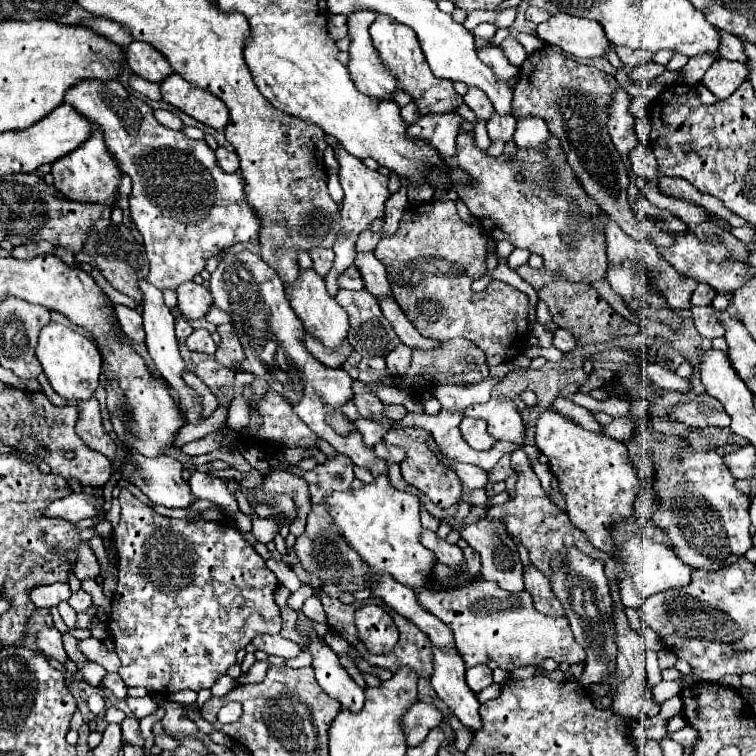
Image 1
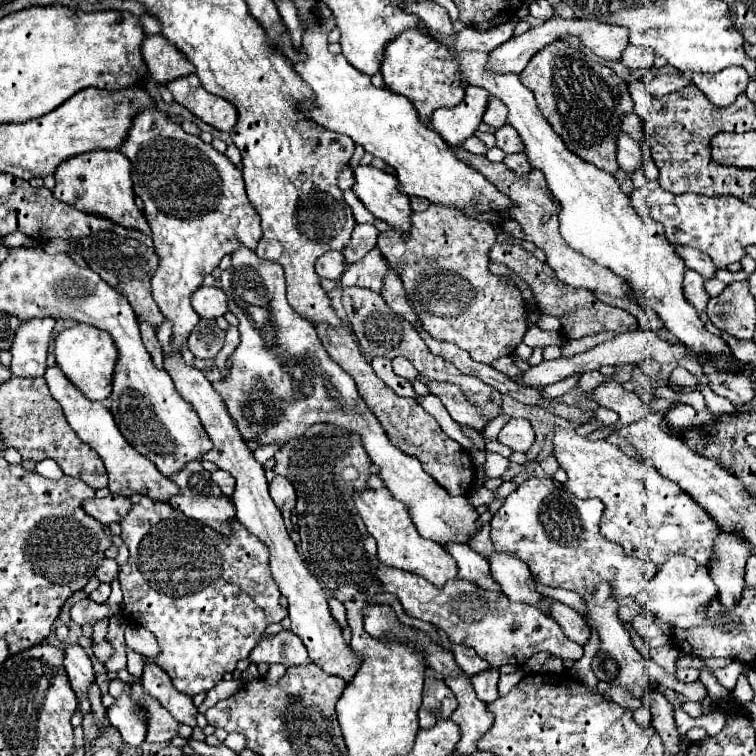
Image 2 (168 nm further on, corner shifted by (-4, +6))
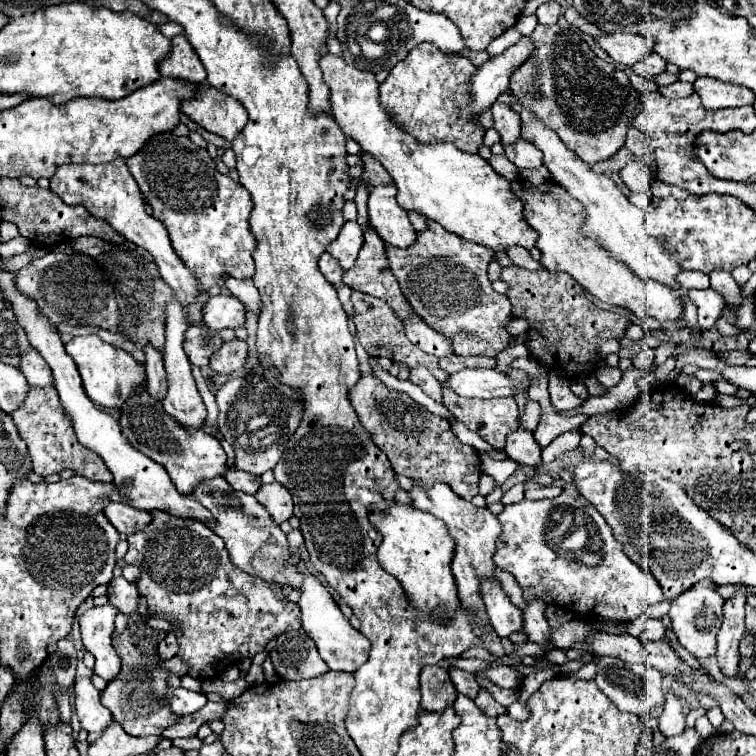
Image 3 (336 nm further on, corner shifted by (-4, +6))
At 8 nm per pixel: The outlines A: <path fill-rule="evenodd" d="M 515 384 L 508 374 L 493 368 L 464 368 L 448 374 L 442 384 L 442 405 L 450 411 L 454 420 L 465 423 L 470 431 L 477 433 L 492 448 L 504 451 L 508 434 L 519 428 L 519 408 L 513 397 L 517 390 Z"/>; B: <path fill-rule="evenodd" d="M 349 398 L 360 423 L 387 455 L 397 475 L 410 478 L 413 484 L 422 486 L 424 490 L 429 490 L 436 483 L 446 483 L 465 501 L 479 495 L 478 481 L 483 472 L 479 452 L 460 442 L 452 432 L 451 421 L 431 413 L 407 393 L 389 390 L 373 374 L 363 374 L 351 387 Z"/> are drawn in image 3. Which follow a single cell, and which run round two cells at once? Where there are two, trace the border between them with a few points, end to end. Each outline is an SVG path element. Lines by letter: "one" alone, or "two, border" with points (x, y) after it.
A: two, border (443, 388), (450, 388), (461, 396), (466, 397), (491, 398), (506, 395), (512, 396)
B: one

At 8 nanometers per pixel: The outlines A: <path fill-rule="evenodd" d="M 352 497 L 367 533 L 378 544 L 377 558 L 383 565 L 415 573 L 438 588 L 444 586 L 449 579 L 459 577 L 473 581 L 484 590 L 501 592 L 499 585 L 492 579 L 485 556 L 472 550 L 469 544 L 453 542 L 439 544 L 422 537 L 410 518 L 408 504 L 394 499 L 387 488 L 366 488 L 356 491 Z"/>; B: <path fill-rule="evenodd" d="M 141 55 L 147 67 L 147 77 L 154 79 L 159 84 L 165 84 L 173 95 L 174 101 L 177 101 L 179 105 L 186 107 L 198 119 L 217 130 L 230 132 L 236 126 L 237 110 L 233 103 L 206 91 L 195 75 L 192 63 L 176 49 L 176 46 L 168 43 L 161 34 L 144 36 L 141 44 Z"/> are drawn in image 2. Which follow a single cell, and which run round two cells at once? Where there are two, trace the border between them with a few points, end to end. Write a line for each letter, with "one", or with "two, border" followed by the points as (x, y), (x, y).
A: two, border (441, 544), (455, 560), (457, 576)
B: two, border (194, 73), (191, 72), (184, 76), (177, 76), (165, 84)

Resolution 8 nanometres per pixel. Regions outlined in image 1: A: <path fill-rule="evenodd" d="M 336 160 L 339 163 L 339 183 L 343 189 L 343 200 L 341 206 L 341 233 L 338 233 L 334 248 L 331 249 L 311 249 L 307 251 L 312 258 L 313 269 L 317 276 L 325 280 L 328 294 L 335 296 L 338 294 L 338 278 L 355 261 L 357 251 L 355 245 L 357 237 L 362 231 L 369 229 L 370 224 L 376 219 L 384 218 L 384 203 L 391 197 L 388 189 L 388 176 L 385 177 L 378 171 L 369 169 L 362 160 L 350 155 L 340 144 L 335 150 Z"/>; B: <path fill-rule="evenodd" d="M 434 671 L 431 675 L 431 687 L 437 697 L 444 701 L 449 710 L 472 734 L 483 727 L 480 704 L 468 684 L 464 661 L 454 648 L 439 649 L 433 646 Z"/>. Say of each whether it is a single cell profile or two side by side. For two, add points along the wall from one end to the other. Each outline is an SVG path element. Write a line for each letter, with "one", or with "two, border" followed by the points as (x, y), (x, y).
A: two, border (333, 248), (334, 259), (330, 271), (324, 277), (325, 279)
B: one

